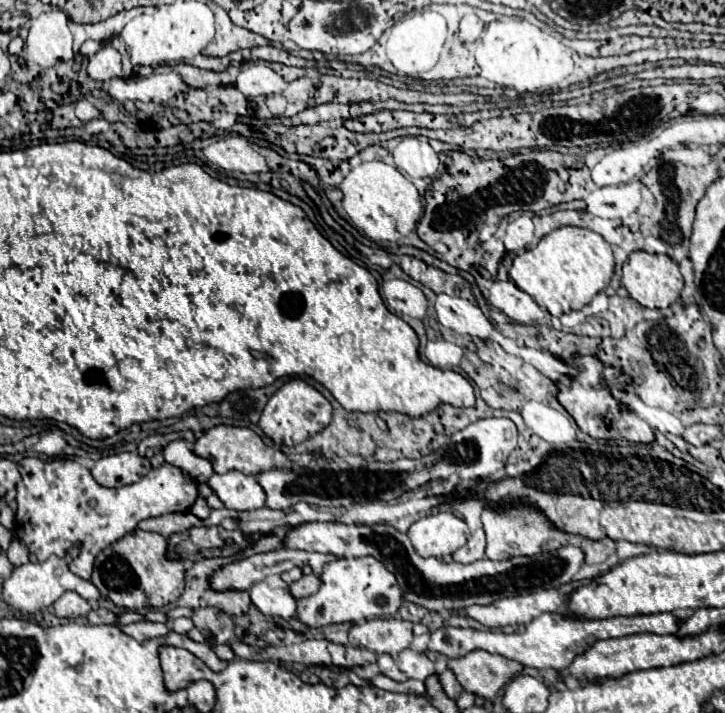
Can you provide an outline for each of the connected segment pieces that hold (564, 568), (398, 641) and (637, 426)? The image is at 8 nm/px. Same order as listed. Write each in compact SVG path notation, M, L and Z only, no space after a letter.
M338 521L330 523L304 523L296 529L292 529L286 537L286 545L290 549L302 549L302 551L318 551L318 553L332 553L340 557L374 557L396 575L396 581L400 583L400 589L404 593L404 599L420 605L432 613L450 613L460 611L460 607L472 607L472 605L488 605L496 599L504 597L516 597L526 595L532 591L542 589L556 589L564 583L570 583L572 575L580 569L584 563L584 551L574 545L560 547L550 553L540 553L534 557L512 557L506 561L490 561L480 559L474 563L444 563L436 557L420 557L408 535L396 531L390 525L380 525L380 529L370 525L346 525Z
M370 619L352 625L348 639L354 647L366 647L374 653L396 655L402 649L410 647L412 623L404 619Z
M586 355L586 357L578 357L572 363L574 369L578 369L578 375L574 377L572 387L568 387L566 391L562 389L558 393L558 401L560 405L574 417L574 421L578 423L578 427L588 433L594 439L614 439L614 437L624 437L632 443L652 443L654 441L654 433L652 427L644 421L640 421L638 417L634 417L626 405L622 405L618 399L612 397L610 387L618 387L622 389L624 383L630 383L630 377L620 373L614 367L604 367L596 357Z

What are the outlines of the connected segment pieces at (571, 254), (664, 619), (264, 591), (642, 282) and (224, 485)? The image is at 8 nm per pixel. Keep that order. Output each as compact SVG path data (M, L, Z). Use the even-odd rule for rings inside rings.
M560 227L544 235L534 249L518 255L510 269L512 281L552 315L580 311L608 287L612 275L614 255L610 245L598 233L582 227Z
M542 613L532 619L524 633L492 633L492 631L476 631L476 629L462 629L462 627L442 627L430 637L428 649L438 651L450 659L462 657L474 649L484 649L488 653L498 653L508 659L514 659L526 667L536 669L566 669L578 653L588 651L596 641L610 639L610 637L624 637L634 633L656 633L668 635L676 633L680 627L680 619L674 613L656 613L656 615L634 615L634 617L612 617L612 619L574 619L562 613Z
M256 583L250 589L250 599L268 617L296 617L296 599L288 589L270 589L266 583Z
M634 251L628 255L624 269L622 269L622 285L636 299L640 305L648 309L666 309L672 305L684 287L684 279L678 271L678 263L672 261L668 255L650 255L644 251Z
M228 471L224 475L212 475L208 487L218 495L226 509L234 511L252 511L264 507L264 489L256 483L254 477L240 471Z

